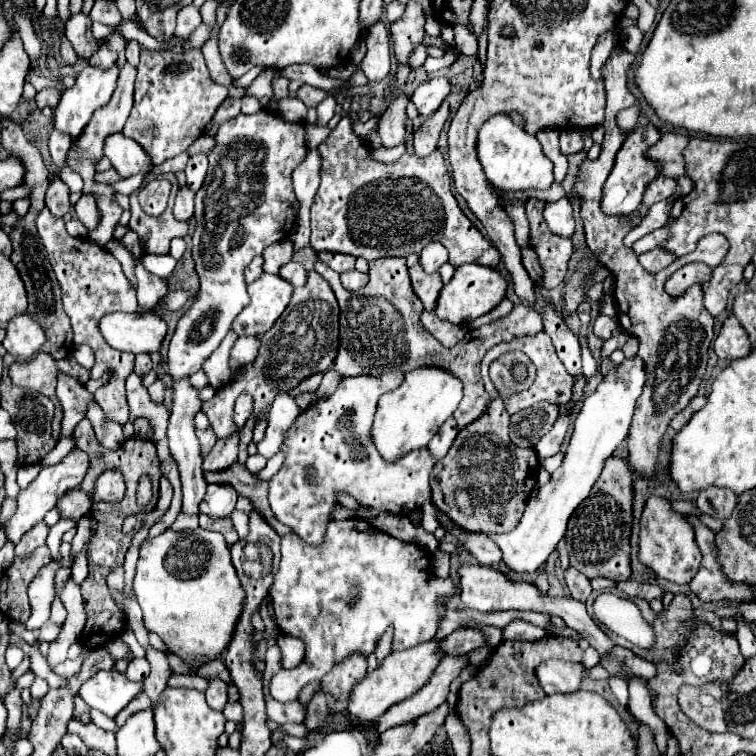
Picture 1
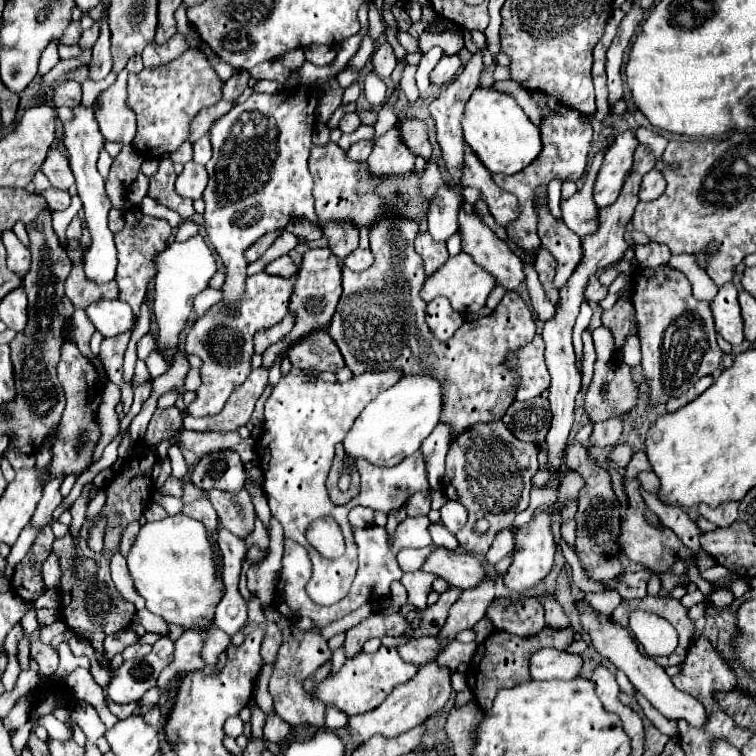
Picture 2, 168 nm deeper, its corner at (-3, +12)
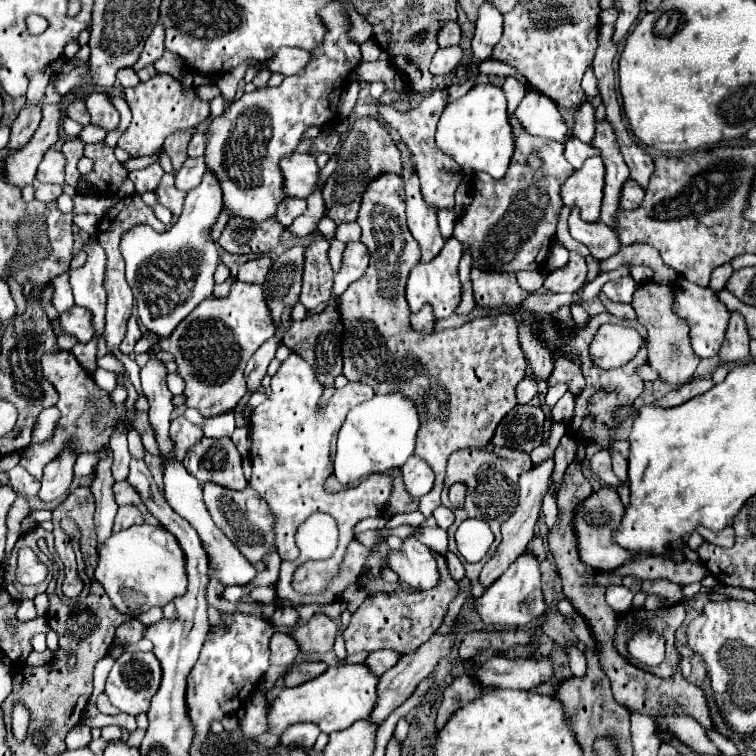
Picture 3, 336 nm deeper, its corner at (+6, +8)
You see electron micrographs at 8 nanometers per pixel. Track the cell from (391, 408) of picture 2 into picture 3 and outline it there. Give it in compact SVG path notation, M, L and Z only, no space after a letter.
M402 394L374 396L368 402L352 408L338 432L334 456L334 474L340 484L352 484L368 474L400 468L414 452L414 440L420 420L414 404Z

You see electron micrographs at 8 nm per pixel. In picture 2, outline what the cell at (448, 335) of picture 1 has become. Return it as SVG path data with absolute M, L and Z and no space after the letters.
M437 298L427 304L427 324L431 326L431 330L439 340L443 342L449 340L463 322L465 318L451 308L449 300Z

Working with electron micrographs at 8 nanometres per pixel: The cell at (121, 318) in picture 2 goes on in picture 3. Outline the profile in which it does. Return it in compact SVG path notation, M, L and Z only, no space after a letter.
M72 306L70 310L62 312L54 322L50 322L52 332L58 334L68 334L74 336L78 342L88 342L94 336L94 328L92 328L92 314L86 312L80 306Z

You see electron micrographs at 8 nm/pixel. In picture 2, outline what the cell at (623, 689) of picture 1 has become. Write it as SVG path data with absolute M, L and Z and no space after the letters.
M635 692L635 700L637 700L637 704L641 706L641 710L645 712L645 716L647 716L663 734L667 734L667 736L677 736L677 722L675 722L675 720L665 720L661 714L657 714L657 712L653 710L653 706L649 704L649 700L645 700L639 692Z

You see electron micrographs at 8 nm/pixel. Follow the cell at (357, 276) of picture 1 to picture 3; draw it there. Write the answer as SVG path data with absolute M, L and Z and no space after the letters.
M348 242L344 250L344 266L334 276L334 288L332 292L340 296L346 286L356 282L368 268L368 248L362 242Z

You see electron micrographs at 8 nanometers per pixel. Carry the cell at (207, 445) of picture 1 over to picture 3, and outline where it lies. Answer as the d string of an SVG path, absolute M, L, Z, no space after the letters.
M234 282L228 296L208 298L198 304L196 310L176 326L176 332L158 344L158 348L168 350L176 360L178 376L186 382L186 406L196 408L202 416L216 416L234 410L246 394L246 362L272 334L274 324L262 288L256 284Z

